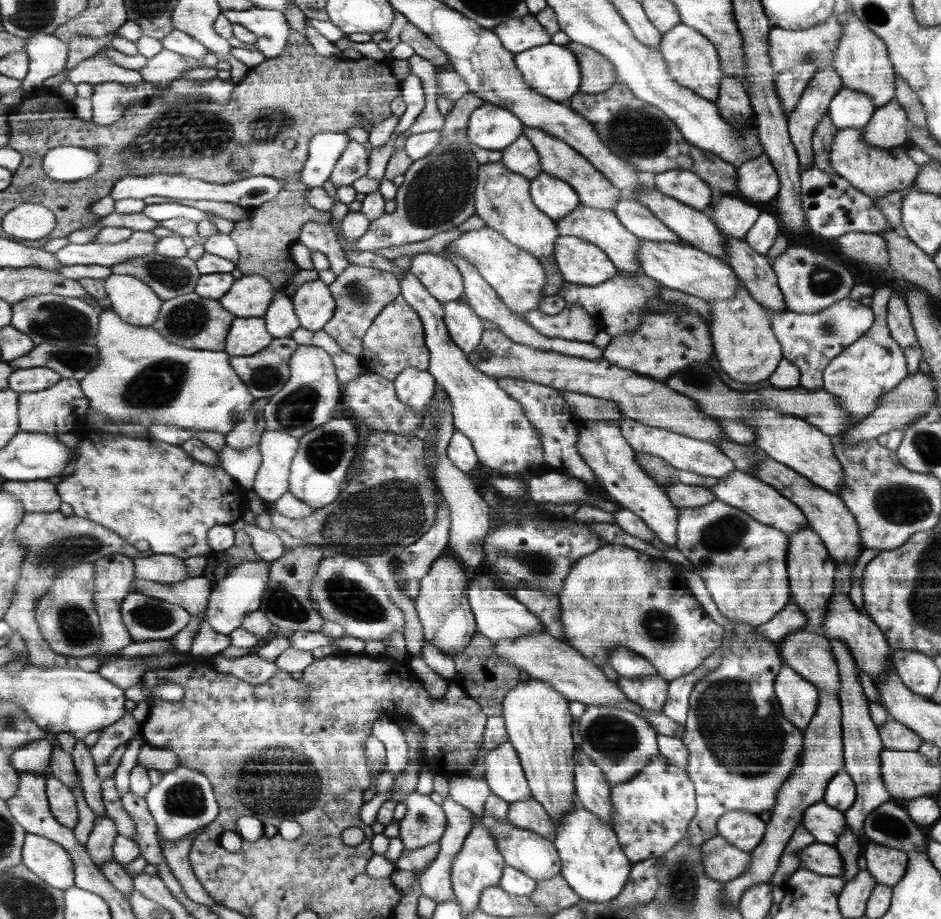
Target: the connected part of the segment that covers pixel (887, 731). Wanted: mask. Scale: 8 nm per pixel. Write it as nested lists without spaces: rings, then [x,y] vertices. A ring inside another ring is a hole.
[[[892,718],[878,728],[883,749],[918,751],[923,744],[923,738],[918,733]]]

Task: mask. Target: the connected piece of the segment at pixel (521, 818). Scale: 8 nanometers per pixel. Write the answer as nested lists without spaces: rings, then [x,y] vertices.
[[[533,798],[510,803],[506,822],[516,828],[530,829],[551,841],[554,841],[557,835],[555,822]]]

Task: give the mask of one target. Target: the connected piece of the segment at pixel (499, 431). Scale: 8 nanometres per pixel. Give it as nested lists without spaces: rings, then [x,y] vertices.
[[[408,271],[405,272],[404,277],[399,278],[399,285],[402,289],[400,294],[403,296],[404,301],[415,309],[415,312],[419,314],[420,320],[423,322],[426,345],[430,349],[430,366],[427,371],[432,373],[432,376],[435,376],[440,386],[443,386],[443,390],[450,399],[455,430],[460,432],[463,438],[470,438],[471,443],[475,447],[475,452],[480,452],[479,462],[504,474],[516,474],[516,472],[518,474],[530,474],[532,472],[532,474],[541,475],[554,470],[546,462],[543,440],[530,422],[530,418],[524,414],[523,406],[499,387],[496,377],[488,376],[480,372],[474,364],[470,364],[467,353],[451,340],[447,322],[444,322],[443,316],[446,313],[444,312],[443,303],[432,297],[432,294],[428,293],[428,290],[420,283],[419,278]]]

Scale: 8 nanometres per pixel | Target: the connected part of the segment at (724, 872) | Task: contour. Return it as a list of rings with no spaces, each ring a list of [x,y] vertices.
[[[719,834],[714,839],[703,842],[700,850],[704,856],[704,874],[722,884],[744,875],[752,863],[752,856],[749,852],[744,852],[736,845],[730,844]]]

